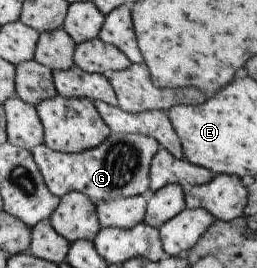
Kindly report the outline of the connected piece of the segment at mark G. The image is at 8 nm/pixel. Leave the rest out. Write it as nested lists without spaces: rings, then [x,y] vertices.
[[[112,132],[103,143],[85,151],[61,153],[43,142],[31,152],[53,195],[60,198],[69,191],[80,191],[96,205],[98,201],[146,196],[150,189],[150,163],[160,147],[151,136]]]

